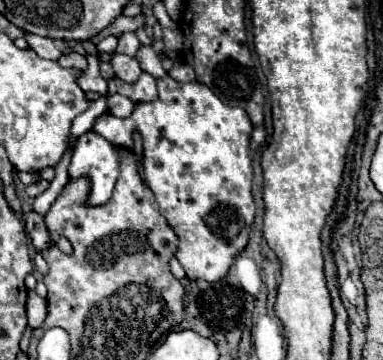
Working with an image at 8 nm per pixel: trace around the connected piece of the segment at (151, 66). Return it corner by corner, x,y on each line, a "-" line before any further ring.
141,45
137,55
135,55
135,59
141,63
141,69
151,73
155,79
167,75
163,65
161,65
161,61
159,61
159,57
157,57
157,51
151,45

